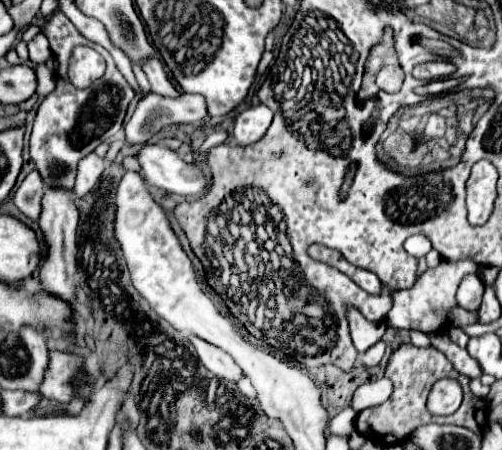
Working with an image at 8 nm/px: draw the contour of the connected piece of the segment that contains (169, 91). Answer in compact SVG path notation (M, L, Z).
M155 53L155 57L147 59L147 63L143 63L143 71L151 83L153 93L163 95L163 97L179 97L179 91L169 81L169 75L165 71L165 63L161 61L161 57L157 53Z

